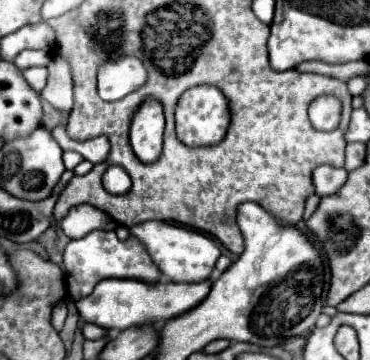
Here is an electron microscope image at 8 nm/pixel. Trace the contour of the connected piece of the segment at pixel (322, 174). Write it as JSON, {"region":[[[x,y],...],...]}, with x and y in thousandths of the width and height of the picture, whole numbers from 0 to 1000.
{"region":[[[865,458],[843,481],[843,508],[849,508],[849,536],[859,547],[897,542],[908,536],[941,492],[941,475],[924,464],[892,464],[892,458]]]}

